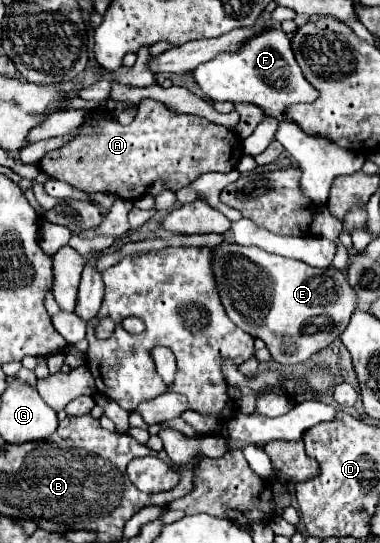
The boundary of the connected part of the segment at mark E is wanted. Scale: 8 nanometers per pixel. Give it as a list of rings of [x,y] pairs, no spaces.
[[[223,243],[221,247],[215,247],[213,271],[215,271],[219,297],[223,301],[229,319],[249,335],[263,339],[271,357],[281,365],[303,363],[313,353],[331,345],[347,329],[349,319],[357,309],[357,295],[343,271],[335,267],[331,267],[331,271],[317,269],[303,261],[273,255],[253,245],[243,247],[237,243]]]

